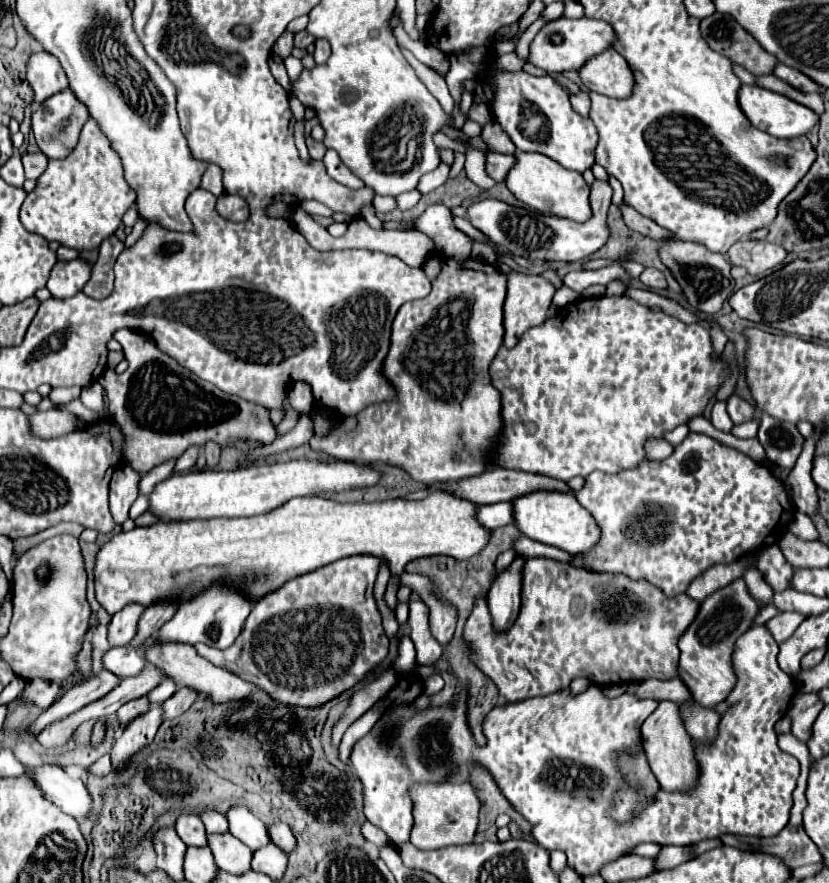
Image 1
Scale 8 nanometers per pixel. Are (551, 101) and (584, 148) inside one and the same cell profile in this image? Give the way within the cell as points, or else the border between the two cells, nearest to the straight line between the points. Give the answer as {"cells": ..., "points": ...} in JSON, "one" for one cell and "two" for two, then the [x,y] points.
{"cells":"one","points":[[555,100],[563,121]]}

